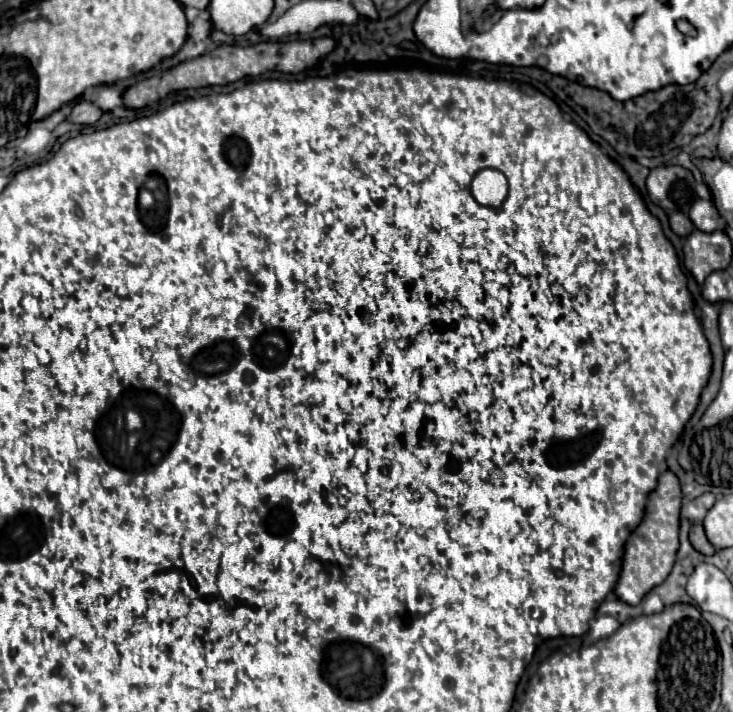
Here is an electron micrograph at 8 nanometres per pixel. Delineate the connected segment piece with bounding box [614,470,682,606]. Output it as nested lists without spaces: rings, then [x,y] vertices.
[[[666,470],[658,478],[656,490],[648,496],[648,512],[642,520],[642,524],[632,532],[632,536],[626,542],[626,552],[624,552],[624,562],[622,562],[622,572],[620,580],[616,584],[616,596],[626,602],[626,604],[640,604],[640,600],[658,584],[666,580],[670,574],[674,562],[676,562],[676,552],[680,548],[678,540],[678,528],[680,528],[680,502],[682,502],[682,490],[678,484],[678,478]]]

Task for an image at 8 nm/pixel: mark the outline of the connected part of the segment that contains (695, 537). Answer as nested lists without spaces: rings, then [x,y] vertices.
[[[700,522],[692,524],[692,528],[690,528],[690,542],[692,542],[692,546],[694,546],[700,554],[706,554],[706,556],[714,554],[714,548],[712,548],[710,542],[706,540],[706,534],[704,534],[704,528],[702,528]]]

